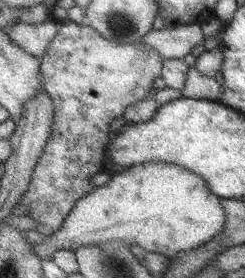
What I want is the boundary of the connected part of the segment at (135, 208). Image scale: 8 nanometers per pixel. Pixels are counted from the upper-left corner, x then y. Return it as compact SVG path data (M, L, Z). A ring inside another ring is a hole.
M152 161L146 164L134 164L120 172L109 175L103 186L94 187L87 195L78 199L71 211L63 218L62 224L52 235L33 245L33 252L41 260L51 260L55 250L72 250L87 244L98 244L110 240L119 240L122 244L137 244L146 252L156 252L167 259L179 252L192 250L208 242L225 227L226 215L220 206L220 197L209 191L204 180L168 162Z

